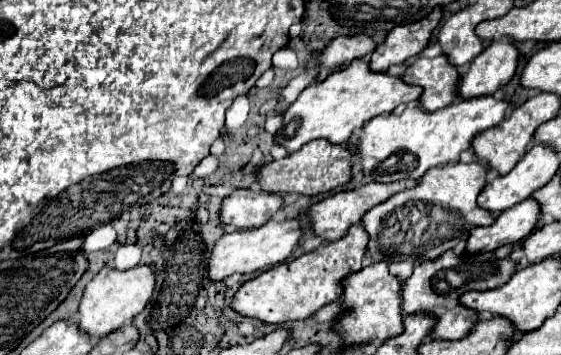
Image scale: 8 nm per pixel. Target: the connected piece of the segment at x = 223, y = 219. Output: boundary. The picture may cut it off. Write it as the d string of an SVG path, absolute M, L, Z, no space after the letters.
M236 189L220 207L220 223L236 229L254 229L264 225L282 207L282 195L262 189Z

